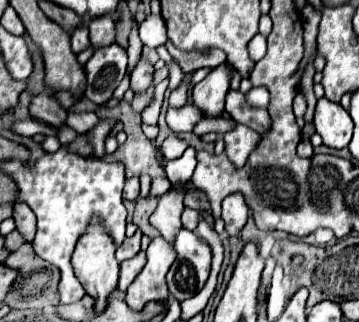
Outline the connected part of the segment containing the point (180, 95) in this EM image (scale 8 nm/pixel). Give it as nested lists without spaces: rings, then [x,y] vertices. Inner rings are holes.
[[[194,72],[186,74],[180,86],[171,91],[169,105],[173,105],[173,107],[181,107],[181,105],[185,105],[185,103],[187,103],[187,92],[191,85],[193,74]]]

